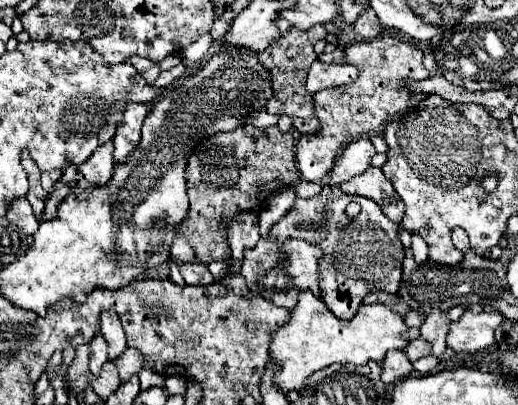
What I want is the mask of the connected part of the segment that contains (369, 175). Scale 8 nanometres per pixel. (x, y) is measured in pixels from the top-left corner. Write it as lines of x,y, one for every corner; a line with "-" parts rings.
368,167
362,175
342,183
340,189
346,195
362,195
362,197
376,201
382,207
382,211
388,215
390,221
394,221
394,223
402,221
404,207
398,199
398,193
392,187
392,183
386,179
386,175
380,167

